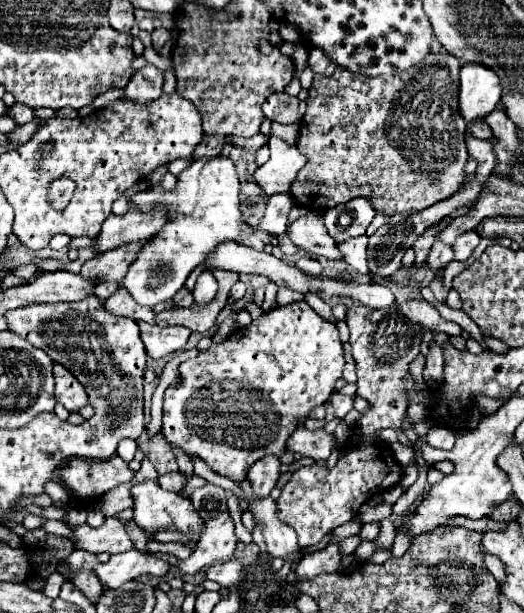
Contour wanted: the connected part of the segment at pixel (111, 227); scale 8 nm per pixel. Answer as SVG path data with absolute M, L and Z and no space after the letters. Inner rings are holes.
M155 206L151 214L139 214L139 210L127 210L123 216L111 214L97 236L95 248L105 252L127 242L151 238L159 226L163 226L163 214L159 214L159 206Z

